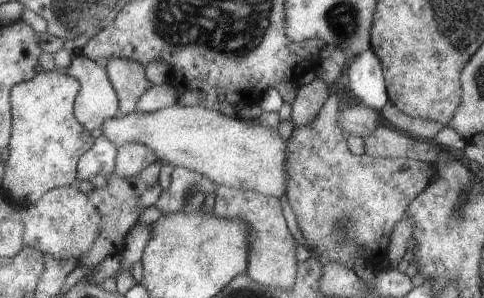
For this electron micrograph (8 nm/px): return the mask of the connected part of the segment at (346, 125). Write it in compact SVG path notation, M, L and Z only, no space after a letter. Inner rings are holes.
M352 106L338 112L338 128L354 138L366 140L380 124L382 124L382 116L374 108Z

